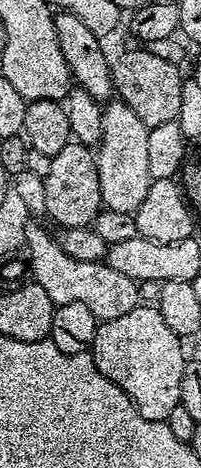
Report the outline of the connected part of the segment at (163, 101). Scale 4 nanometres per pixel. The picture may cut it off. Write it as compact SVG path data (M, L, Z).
M139 48L143 49L131 49L112 62L111 78L114 79L115 93L127 106L133 108L137 117L148 128L161 126L178 118L181 109L181 87L185 79L180 73L180 66L158 58L148 48Z

